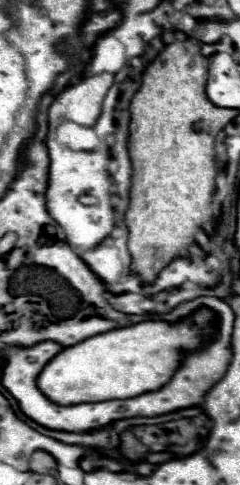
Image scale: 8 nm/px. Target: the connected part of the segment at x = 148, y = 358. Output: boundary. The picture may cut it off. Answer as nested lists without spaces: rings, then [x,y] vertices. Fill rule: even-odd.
[[[208,306],[198,308],[178,322],[146,320],[128,328],[110,330],[64,348],[38,376],[38,388],[56,404],[102,402],[114,398],[134,398],[162,388],[182,366],[184,356],[194,354],[218,332],[218,314]]]

